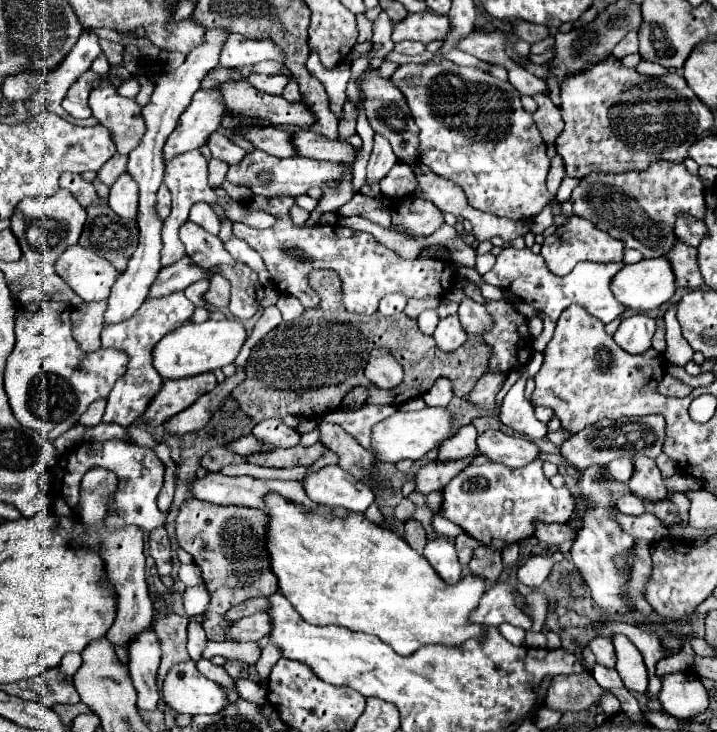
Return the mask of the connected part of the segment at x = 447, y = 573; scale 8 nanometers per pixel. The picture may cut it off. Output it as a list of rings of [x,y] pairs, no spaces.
[[[436,538],[426,544],[424,558],[430,562],[430,566],[440,574],[440,578],[446,584],[458,584],[462,578],[462,566],[456,558],[456,550],[452,540]]]

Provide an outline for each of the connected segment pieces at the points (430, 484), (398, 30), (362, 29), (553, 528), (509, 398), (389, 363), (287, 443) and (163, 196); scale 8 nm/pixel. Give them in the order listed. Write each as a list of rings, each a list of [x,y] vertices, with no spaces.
[[[474,452],[468,458],[462,458],[460,462],[450,462],[450,464],[444,464],[444,462],[430,462],[430,464],[426,464],[416,474],[416,490],[422,492],[422,494],[430,494],[434,490],[442,490],[448,484],[448,480],[452,480],[458,472],[462,472],[462,468],[466,468],[466,464],[476,454],[478,452]]]
[[[416,12],[408,14],[400,22],[394,24],[392,42],[402,40],[418,40],[418,42],[432,42],[442,40],[448,32],[448,18],[438,16],[434,12]]]
[[[356,14],[356,20],[358,20],[358,42],[364,42],[364,40],[370,40],[372,38],[372,20],[366,18],[366,14]]]
[[[536,522],[536,534],[540,544],[548,544],[548,546],[560,546],[566,540],[572,540],[576,536],[576,530],[568,528],[566,524],[546,524],[546,522]]]
[[[528,370],[510,388],[510,392],[504,396],[502,410],[500,410],[500,420],[506,426],[510,426],[512,430],[520,432],[520,434],[526,434],[530,438],[544,438],[546,432],[548,432],[546,424],[542,424],[534,416],[534,406],[530,404],[530,400],[524,394],[524,390],[526,390],[526,376],[528,376]]]
[[[382,346],[370,352],[364,374],[378,388],[396,388],[404,378],[404,368],[396,362],[392,352]]]
[[[280,418],[262,420],[254,426],[252,434],[266,444],[274,444],[276,448],[292,448],[300,442],[300,434],[294,428],[286,426]]]
[[[162,184],[160,190],[158,190],[158,214],[162,216],[162,220],[168,216],[168,206],[170,206],[170,194],[168,194],[168,188]]]

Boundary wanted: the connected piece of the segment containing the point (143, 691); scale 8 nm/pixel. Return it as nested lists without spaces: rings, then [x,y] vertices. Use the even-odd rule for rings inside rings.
[[[152,626],[144,628],[138,636],[128,640],[124,646],[128,656],[128,670],[138,692],[140,710],[156,710],[160,694],[156,690],[156,672],[160,666],[160,640]]]

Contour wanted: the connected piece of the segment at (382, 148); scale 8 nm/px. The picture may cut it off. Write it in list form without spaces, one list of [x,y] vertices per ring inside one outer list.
[[[374,134],[374,150],[368,162],[368,184],[382,180],[394,164],[396,164],[396,156],[392,154],[390,142],[382,134]]]

